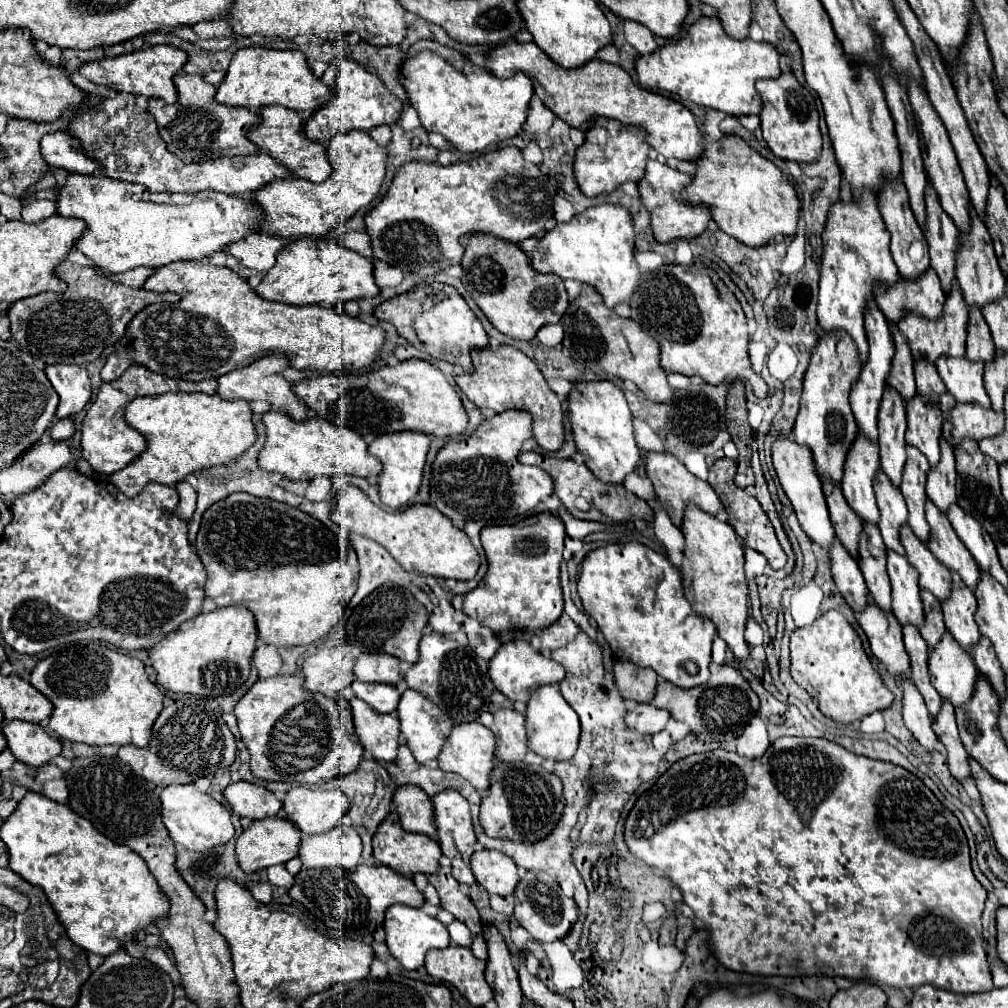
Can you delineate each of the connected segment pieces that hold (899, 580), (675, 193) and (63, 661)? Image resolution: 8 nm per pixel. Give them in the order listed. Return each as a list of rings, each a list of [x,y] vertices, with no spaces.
[[[887,550],[887,574],[891,580],[891,606],[899,624],[923,624],[923,604],[919,598],[915,568],[905,556]]]
[[[657,160],[647,162],[645,178],[637,182],[637,188],[639,188],[641,202],[649,210],[651,230],[657,242],[669,242],[673,238],[695,238],[707,228],[707,222],[711,220],[711,212],[705,206],[691,206],[683,202],[683,198],[679,196],[679,190],[689,182],[691,182],[691,176],[681,174],[675,168],[669,168],[667,164],[661,164]]]
[[[105,642],[63,648],[43,658],[31,672],[31,684],[53,704],[49,730],[63,740],[89,746],[147,746],[151,726],[163,710],[163,692],[143,670],[143,662],[115,652]]]

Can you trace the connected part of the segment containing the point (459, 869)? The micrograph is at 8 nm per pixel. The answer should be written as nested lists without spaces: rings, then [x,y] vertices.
[[[447,788],[439,794],[435,794],[431,798],[433,808],[435,808],[435,826],[437,826],[437,840],[441,844],[443,854],[451,860],[451,868],[453,868],[453,876],[457,882],[461,884],[471,884],[475,882],[475,876],[471,872],[469,866],[469,858],[475,852],[475,832],[473,832],[473,824],[471,824],[471,814],[469,814],[469,804],[467,800],[455,790],[455,788]]]

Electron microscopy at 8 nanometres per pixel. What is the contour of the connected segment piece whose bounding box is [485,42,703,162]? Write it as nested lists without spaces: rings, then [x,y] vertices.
[[[533,42],[529,44],[499,44],[493,46],[485,54],[485,62],[491,74],[497,78],[511,78],[515,72],[527,74],[535,82],[535,94],[539,100],[553,110],[553,114],[565,120],[569,126],[587,130],[595,118],[605,116],[619,120],[625,126],[637,126],[647,132],[647,144],[655,148],[663,158],[677,158],[695,162],[703,152],[703,136],[695,124],[693,114],[673,98],[665,98],[657,92],[649,92],[639,88],[631,76],[615,64],[607,64],[603,60],[593,58],[577,68],[563,68],[555,64],[543,50],[539,50]]]

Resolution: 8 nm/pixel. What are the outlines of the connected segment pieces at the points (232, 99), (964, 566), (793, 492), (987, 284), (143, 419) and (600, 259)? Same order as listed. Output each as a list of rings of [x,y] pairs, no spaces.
[[[253,46],[235,52],[225,78],[217,88],[215,98],[217,102],[227,106],[263,108],[269,104],[279,104],[295,112],[313,112],[331,100],[331,90],[319,78],[313,76],[303,52]]]
[[[927,500],[927,522],[931,526],[931,538],[927,540],[927,548],[939,558],[939,562],[943,562],[949,570],[957,572],[961,580],[971,590],[975,590],[975,584],[979,580],[979,566],[959,542],[955,530],[951,530],[947,514],[943,514],[931,500]]]
[[[779,434],[779,436],[775,436],[773,446],[771,446],[771,458],[773,458],[773,468],[777,472],[779,484],[795,508],[801,528],[813,542],[817,542],[821,548],[829,550],[829,546],[835,538],[835,530],[829,520],[825,494],[821,490],[821,478],[815,474],[815,466],[811,466],[811,450],[807,450],[807,446],[799,446],[791,434]]]
[[[971,206],[971,230],[967,234],[959,234],[959,248],[957,248],[957,282],[965,294],[967,306],[985,306],[987,302],[993,302],[1005,294],[1005,276],[997,264],[997,256],[993,252],[991,236],[981,222],[981,218],[975,214],[975,208]]]
[[[167,392],[133,398],[125,408],[125,422],[141,432],[147,442],[139,458],[109,476],[111,484],[127,498],[135,498],[149,482],[173,486],[187,474],[197,474],[207,466],[225,466],[255,442],[251,408],[245,400],[223,400],[203,392]]]
[[[597,204],[581,214],[575,220],[561,222],[553,230],[545,232],[539,238],[539,244],[531,252],[531,266],[537,272],[551,272],[563,280],[573,278],[583,284],[591,284],[603,296],[607,308],[613,308],[619,302],[631,298],[639,282],[639,266],[633,260],[635,250],[635,232],[631,214],[613,204]]]

